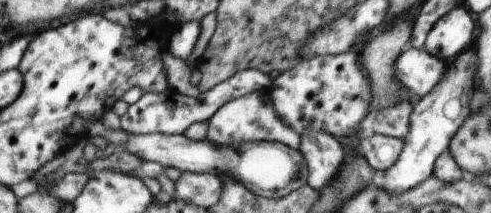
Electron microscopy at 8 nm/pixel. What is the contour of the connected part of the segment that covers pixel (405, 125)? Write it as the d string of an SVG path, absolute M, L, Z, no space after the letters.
M404 100L400 104L378 111L373 124L374 132L394 138L404 138L410 132L410 116L414 112L414 107L414 103Z

